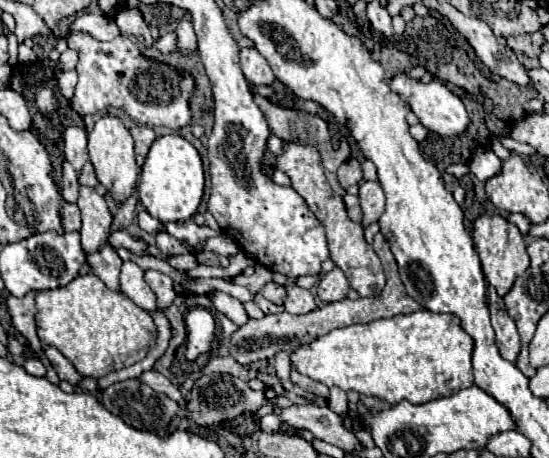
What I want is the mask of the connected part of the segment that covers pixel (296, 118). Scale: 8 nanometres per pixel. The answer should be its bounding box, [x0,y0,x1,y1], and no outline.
[255,94,347,196]

